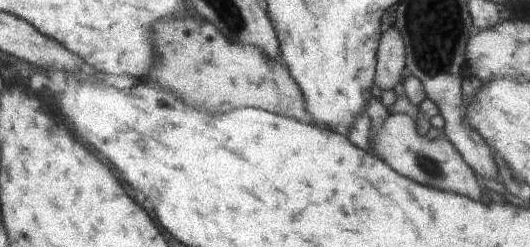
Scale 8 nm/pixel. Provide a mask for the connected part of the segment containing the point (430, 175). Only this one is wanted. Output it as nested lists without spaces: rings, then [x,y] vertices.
[[[406,114],[388,115],[381,124],[375,125],[374,131],[371,130],[369,142],[375,151],[375,156],[379,157],[387,166],[390,166],[395,172],[398,172],[405,178],[414,180],[419,184],[429,185],[441,191],[451,191],[460,195],[467,195],[476,201],[479,201],[480,196],[484,193],[483,188],[481,188],[483,182],[478,176],[475,177],[474,170],[457,153],[452,142],[447,140],[442,134],[436,139],[429,139],[426,134],[419,133],[415,120]]]

